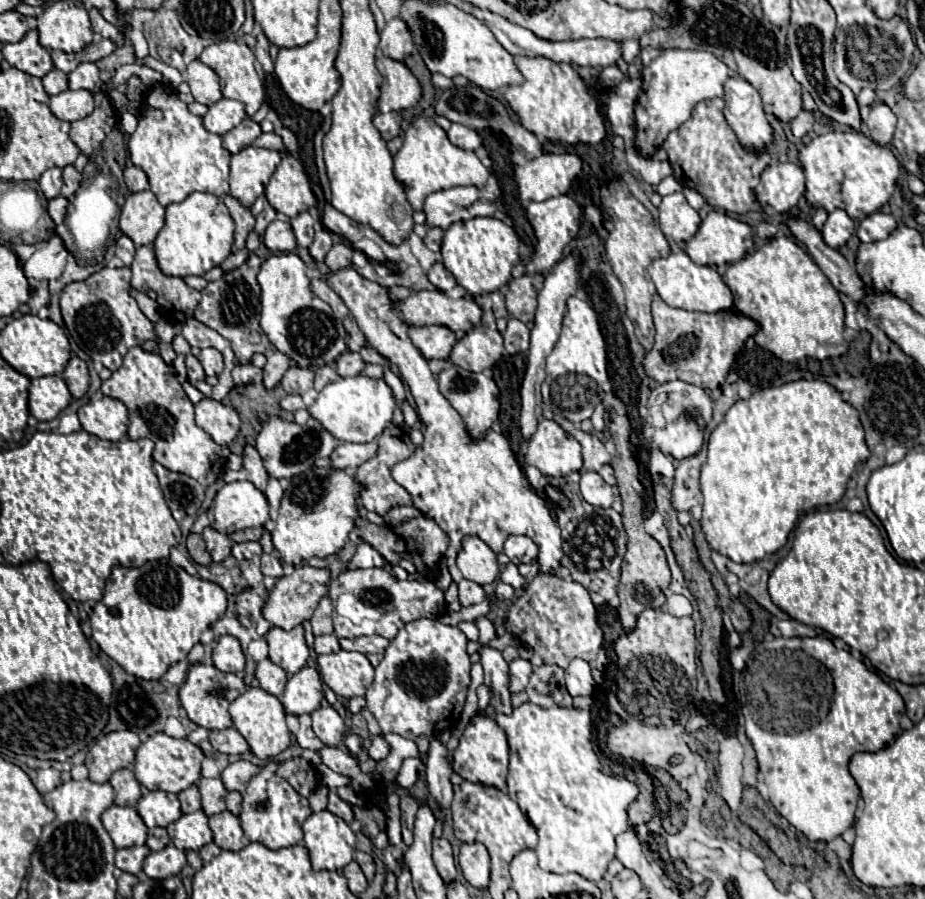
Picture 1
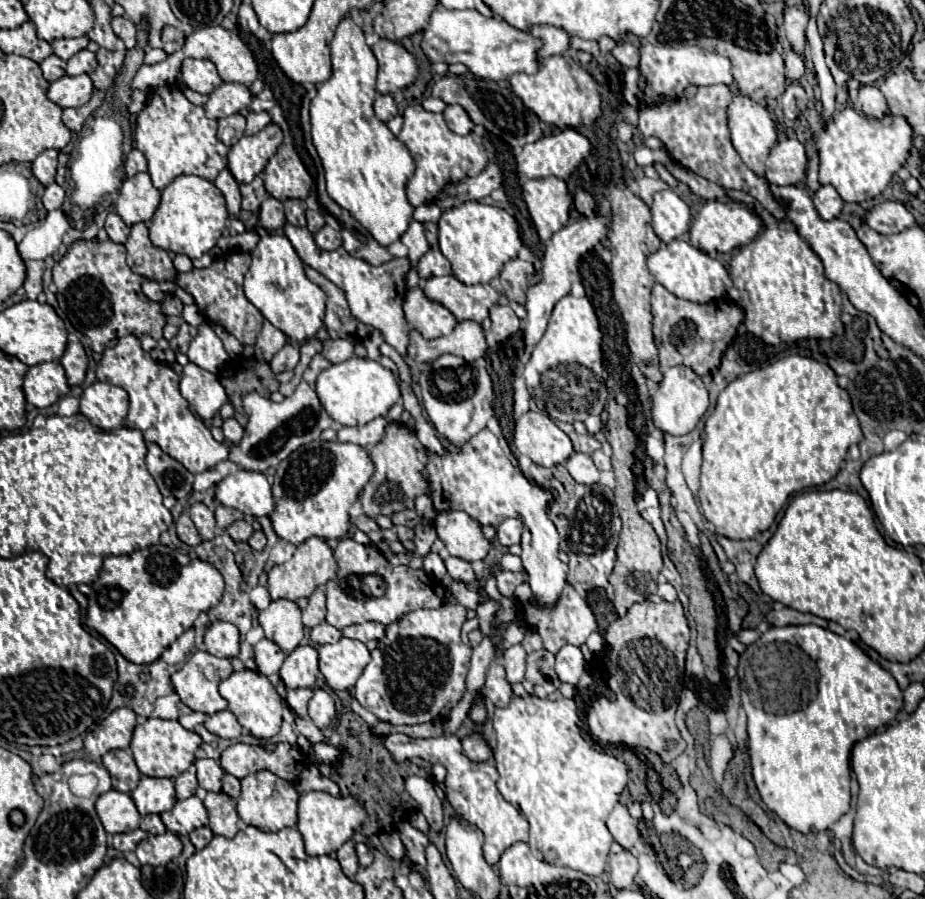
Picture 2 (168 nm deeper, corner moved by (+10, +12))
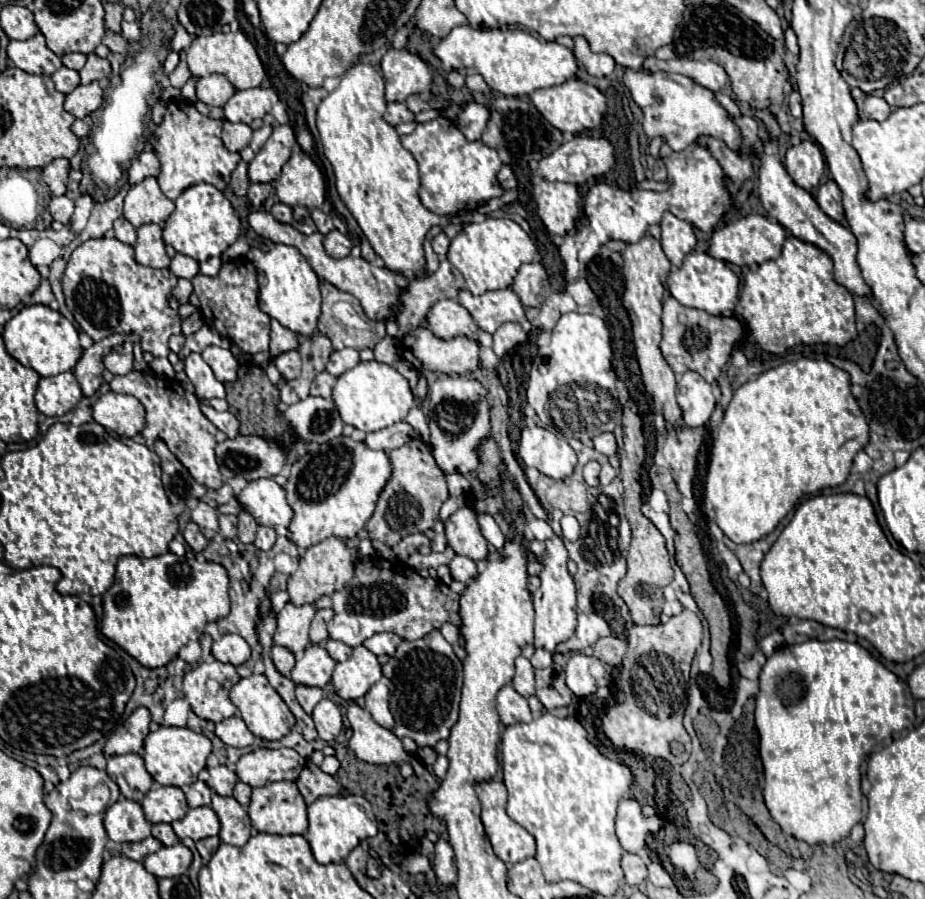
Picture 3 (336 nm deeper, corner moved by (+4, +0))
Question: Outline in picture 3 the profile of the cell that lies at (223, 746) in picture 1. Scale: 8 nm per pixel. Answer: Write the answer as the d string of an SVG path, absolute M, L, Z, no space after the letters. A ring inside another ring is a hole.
M232 716L232 718L218 722L214 732L224 744L234 746L234 748L246 748L246 746L254 744L254 734L246 728L246 724L240 716Z

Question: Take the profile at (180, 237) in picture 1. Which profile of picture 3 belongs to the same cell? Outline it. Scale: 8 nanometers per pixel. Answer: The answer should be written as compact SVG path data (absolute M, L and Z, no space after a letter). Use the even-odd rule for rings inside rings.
M194 184L178 196L176 210L166 220L162 238L164 244L172 246L178 254L190 256L196 262L206 262L212 256L222 256L222 252L236 242L240 230L242 224L236 218L234 208L230 200L224 196L224 192L220 192L212 184Z

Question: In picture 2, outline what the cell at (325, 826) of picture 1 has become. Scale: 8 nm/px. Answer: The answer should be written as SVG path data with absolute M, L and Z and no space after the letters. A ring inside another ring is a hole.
M308 792L300 796L298 802L298 830L304 836L306 852L310 856L320 856L320 854L332 854L336 852L350 836L354 830L366 820L366 812L360 806L360 802L352 796L330 796L326 792Z

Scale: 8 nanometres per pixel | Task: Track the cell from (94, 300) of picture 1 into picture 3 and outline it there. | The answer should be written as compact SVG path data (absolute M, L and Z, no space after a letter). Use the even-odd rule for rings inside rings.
M98 238L80 244L66 266L62 288L66 306L78 326L94 340L100 342L110 334L138 334L140 346L152 356L168 356L168 338L180 334L178 312L166 302L166 296L176 286L178 278L170 270L156 270L140 266L134 260L134 248L116 238Z

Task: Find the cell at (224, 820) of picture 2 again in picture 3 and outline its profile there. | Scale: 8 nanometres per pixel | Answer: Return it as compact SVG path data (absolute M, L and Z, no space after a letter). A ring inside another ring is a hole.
M212 794L212 810L220 818L220 840L232 846L244 846L252 834L250 818L244 806L240 806L234 798L224 798Z

